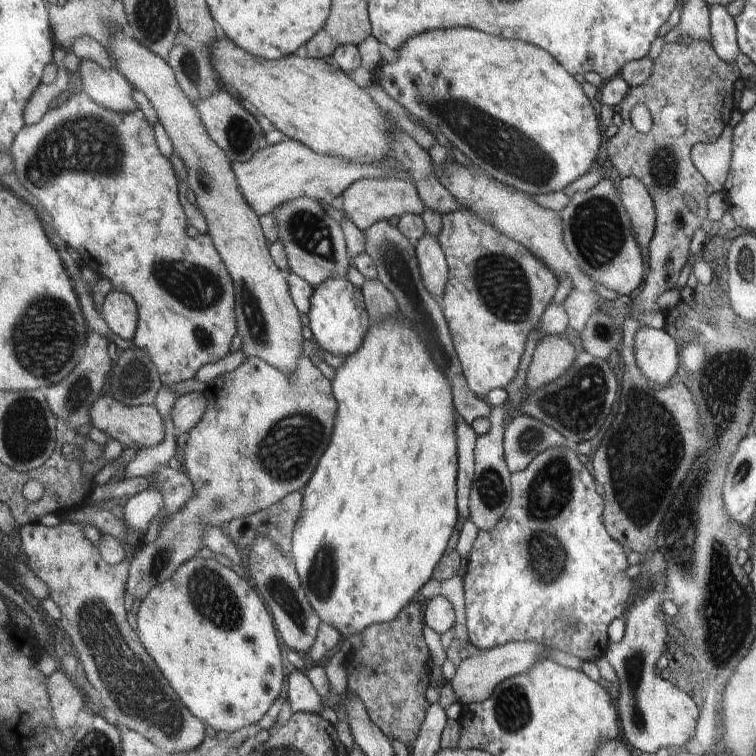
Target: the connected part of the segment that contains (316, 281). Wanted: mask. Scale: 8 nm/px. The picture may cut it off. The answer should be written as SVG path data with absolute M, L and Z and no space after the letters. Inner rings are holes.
M301 197L284 202L273 210L280 241L285 245L291 272L304 278L310 285L319 286L325 279L347 276L350 254L346 236L340 222L337 222L321 208L319 202Z

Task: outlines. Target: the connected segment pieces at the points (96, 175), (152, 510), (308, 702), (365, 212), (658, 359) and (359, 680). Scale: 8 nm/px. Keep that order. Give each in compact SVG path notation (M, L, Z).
M84 90L69 96L69 99L59 107L50 108L43 120L36 125L25 125L9 150L16 164L15 173L24 188L34 196L36 204L43 209L47 220L52 222L56 234L65 242L65 244L75 250L82 252L86 258L85 263L109 279L115 290L124 291L132 295L137 303L140 321L138 322L138 331L133 342L139 349L145 349L151 357L151 360L157 366L162 383L165 386L174 385L189 379L195 378L199 368L209 363L217 362L225 358L231 350L231 340L239 334L238 318L235 310L236 294L227 265L219 254L213 239L209 234L199 235L191 238L185 234L185 213L186 210L179 202L179 188L177 188L177 178L172 161L165 158L159 152L155 130L147 122L145 113L141 109L135 109L128 113L109 110L95 102Z
M156 487L147 489L131 497L125 504L125 522L145 534L149 528L149 522L159 514L163 506L165 508L165 501L158 489Z
M294 668L290 672L285 698L288 699L292 714L317 713L329 724L337 724L337 714L333 712L333 708L323 704L312 680L299 669Z
M401 178L390 179L361 179L349 186L342 194L342 211L347 218L350 218L362 231L367 230L375 221L393 218L404 214L422 215L428 208L419 196L418 188L409 181Z
M641 327L634 334L634 359L647 380L665 384L677 370L677 346L664 329Z
M429 600L423 601L425 605L422 608L420 602L411 602L394 621L368 626L363 632L361 647L353 650L351 656L347 658L349 693L357 695L365 703L369 716L378 723L388 737L392 736L404 745L412 746L420 736L421 727L431 706L425 696L429 688L429 682L425 682L428 680L426 662L429 662L431 655L423 636L423 624Z

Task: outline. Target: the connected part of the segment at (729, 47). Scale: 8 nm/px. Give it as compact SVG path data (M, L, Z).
M708 7L710 45L715 54L726 63L734 62L740 51L736 45L736 30L732 17L725 7Z

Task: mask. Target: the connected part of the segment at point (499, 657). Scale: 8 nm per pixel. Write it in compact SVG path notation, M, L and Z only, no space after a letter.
M512 642L476 652L474 656L463 659L449 681L458 701L463 705L480 703L487 700L499 682L506 678L527 672L531 665L541 658L540 652L545 649L539 642Z

